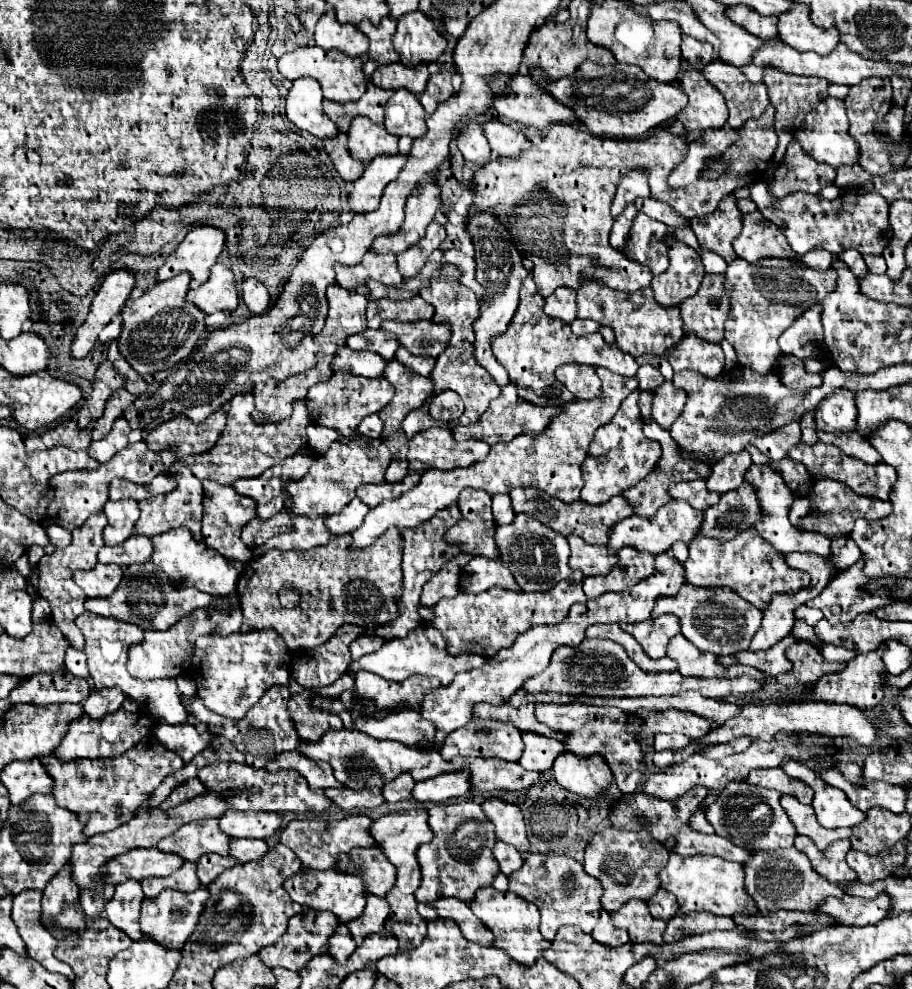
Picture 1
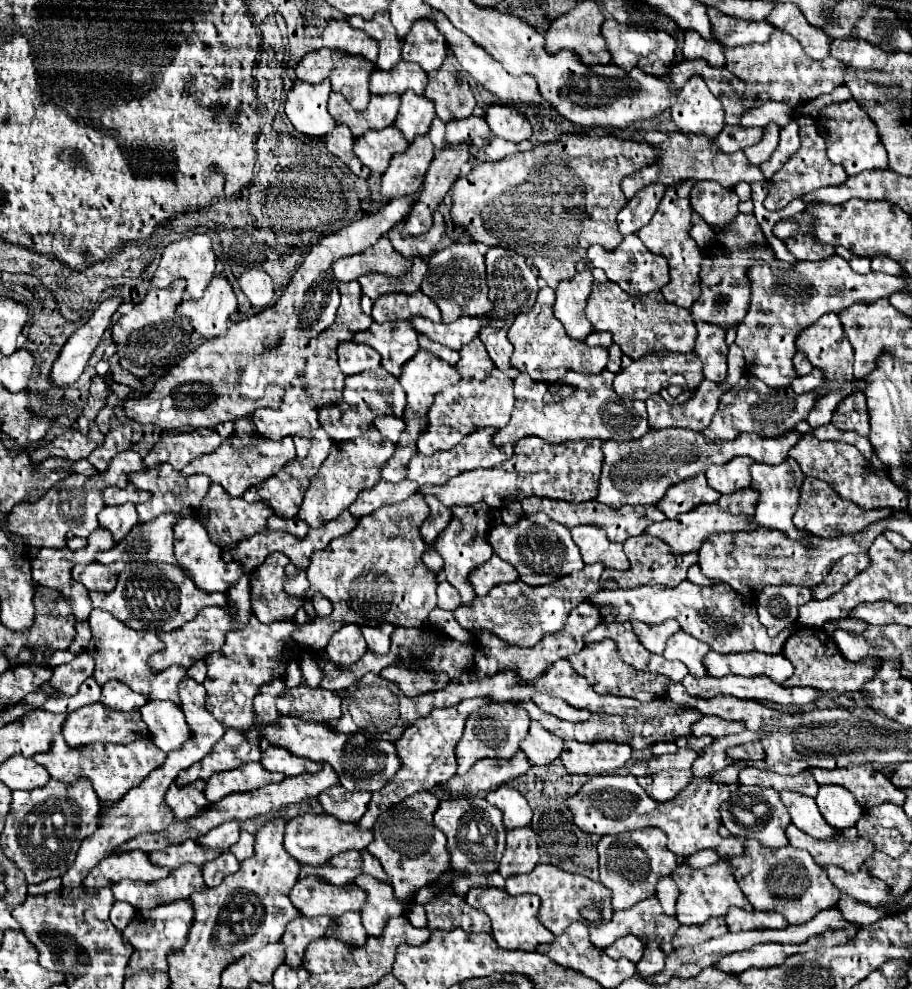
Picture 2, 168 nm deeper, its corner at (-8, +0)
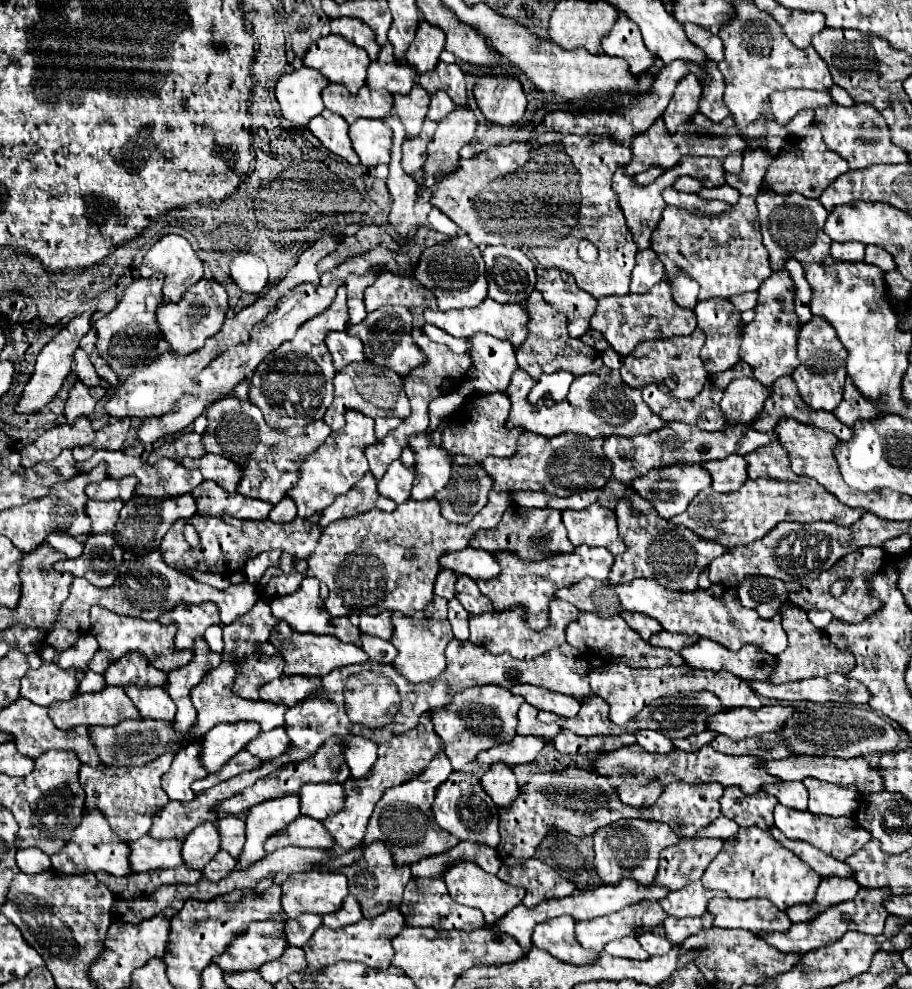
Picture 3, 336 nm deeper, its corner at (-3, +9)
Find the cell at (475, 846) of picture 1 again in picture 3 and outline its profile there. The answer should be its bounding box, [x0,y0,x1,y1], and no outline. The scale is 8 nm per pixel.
[432,772,500,848]

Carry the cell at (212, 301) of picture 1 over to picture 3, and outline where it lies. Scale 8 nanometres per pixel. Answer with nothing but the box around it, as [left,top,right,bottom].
[158,278,228,354]

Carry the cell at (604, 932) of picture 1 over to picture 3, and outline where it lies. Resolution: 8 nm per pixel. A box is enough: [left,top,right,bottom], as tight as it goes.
[604,938,648,960]

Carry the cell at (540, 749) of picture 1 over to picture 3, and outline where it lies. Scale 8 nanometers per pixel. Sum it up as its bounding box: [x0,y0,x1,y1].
[516,704,558,742]

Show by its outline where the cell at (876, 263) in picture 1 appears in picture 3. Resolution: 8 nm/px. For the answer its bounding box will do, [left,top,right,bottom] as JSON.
[864,246,896,272]

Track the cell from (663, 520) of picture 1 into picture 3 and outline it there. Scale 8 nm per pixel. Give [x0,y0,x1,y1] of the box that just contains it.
[670,480,866,548]

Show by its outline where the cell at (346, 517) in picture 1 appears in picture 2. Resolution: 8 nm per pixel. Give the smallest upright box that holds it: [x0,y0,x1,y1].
[221,511,359,575]

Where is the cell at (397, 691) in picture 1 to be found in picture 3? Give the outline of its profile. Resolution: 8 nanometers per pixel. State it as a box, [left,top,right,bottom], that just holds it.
[390,596,454,684]

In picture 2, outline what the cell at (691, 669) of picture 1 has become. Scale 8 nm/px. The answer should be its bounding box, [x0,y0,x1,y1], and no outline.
[663,631,707,677]

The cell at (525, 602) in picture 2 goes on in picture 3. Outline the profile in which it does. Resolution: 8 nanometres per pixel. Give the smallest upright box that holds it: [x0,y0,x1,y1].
[478,546,614,632]

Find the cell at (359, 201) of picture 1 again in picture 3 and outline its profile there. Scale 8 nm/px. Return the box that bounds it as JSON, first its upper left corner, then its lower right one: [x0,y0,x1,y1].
[402,134,432,174]

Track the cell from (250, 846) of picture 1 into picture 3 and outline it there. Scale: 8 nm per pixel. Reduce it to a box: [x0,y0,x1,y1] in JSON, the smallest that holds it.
[218,814,244,858]

